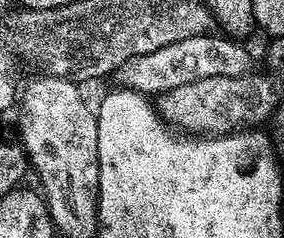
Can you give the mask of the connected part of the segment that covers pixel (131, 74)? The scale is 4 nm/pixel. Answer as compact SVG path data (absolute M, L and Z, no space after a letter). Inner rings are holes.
M209 33L195 35L191 39L179 39L168 47L159 47L147 55L133 57L123 63L115 74L116 84L123 89L134 89L146 95L160 95L175 87L184 87L199 79L212 77L245 77L254 72L253 57L244 49L240 40L228 35L213 37Z

